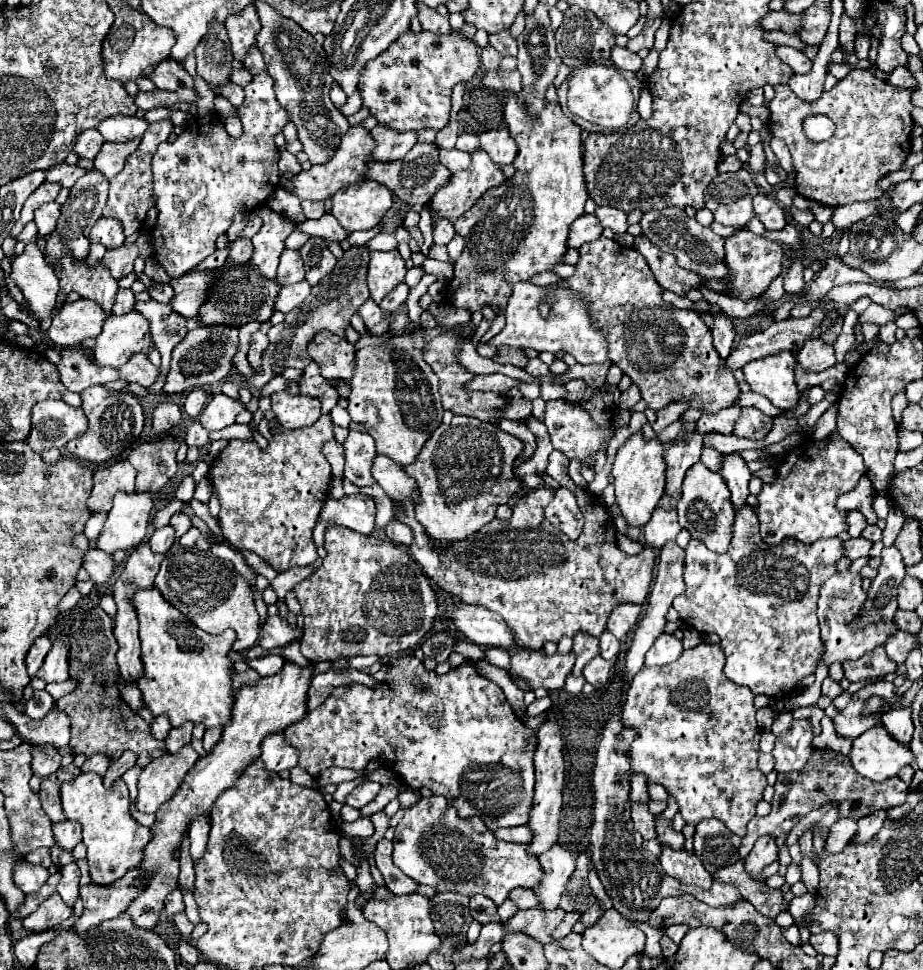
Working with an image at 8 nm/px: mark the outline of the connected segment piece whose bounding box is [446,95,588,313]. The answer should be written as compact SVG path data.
M516 95L508 97L504 119L508 123L510 135L518 145L518 155L514 159L514 177L502 181L500 187L488 189L458 221L454 223L456 235L466 241L462 255L454 263L454 277L448 283L446 295L454 297L454 309L482 311L490 307L496 313L504 313L510 299L510 291L518 281L530 281L542 271L552 271L556 265L564 263L568 227L570 223L584 213L584 203L588 199L584 171L582 171L582 143L580 127L568 119L560 105L548 103L538 119L530 117L526 109L520 107Z

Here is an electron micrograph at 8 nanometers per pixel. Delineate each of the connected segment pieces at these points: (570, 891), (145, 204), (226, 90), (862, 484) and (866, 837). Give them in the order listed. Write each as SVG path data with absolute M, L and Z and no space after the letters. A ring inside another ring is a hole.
M582 853L578 857L574 875L570 877L570 881L566 885L566 893L562 895L562 901L560 901L560 907L564 911L578 911L578 913L582 913L596 901L596 897L592 895L592 891L588 887L586 875L588 875L588 857L586 857L586 853Z
M162 119L162 121L154 121L150 123L146 135L142 135L142 141L138 145L138 149L130 155L130 159L126 159L126 165L124 169L110 181L110 193L108 193L108 201L104 205L104 211L102 215L104 217L112 217L112 219L118 219L122 225L124 225L124 235L130 237L134 235L136 231L142 229L142 223L146 219L146 213L150 207L154 207L154 199L152 199L152 171L150 171L150 161L152 161L152 155L156 151L156 147L162 143L162 141L168 141L170 133L174 131L174 123L172 119Z
M231 82L228 85L210 85L210 89L216 94L227 98L233 105L239 107L244 101L244 90L239 85Z
M864 475L864 477L858 481L856 489L852 489L852 491L848 491L848 493L844 493L844 495L840 495L840 497L836 499L836 507L842 509L842 511L858 509L860 513L866 515L868 524L876 524L878 517L877 514L874 513L874 509L872 509L872 501L874 501L874 487L872 487L870 479Z
M876 811L874 815L860 819L858 821L858 831L850 839L850 843L866 843L866 841L870 841L880 831L884 819L886 819L886 811Z

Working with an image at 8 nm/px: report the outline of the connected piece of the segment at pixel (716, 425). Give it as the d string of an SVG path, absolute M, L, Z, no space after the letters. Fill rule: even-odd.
M738 405L726 409L726 411L720 411L718 415L704 415L696 421L696 429L700 435L708 433L708 431L718 431L722 435L730 435L734 433L734 425L740 417L740 409Z

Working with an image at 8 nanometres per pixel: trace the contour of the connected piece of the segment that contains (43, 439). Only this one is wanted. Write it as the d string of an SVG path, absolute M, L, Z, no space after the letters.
M38 401L32 407L32 431L28 435L28 445L36 453L50 447L64 451L66 443L80 437L86 431L88 419L82 409L70 407L64 401Z

